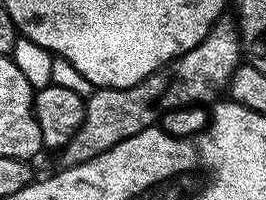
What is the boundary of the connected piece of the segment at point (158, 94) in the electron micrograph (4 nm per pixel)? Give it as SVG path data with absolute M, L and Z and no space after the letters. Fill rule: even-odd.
M227 19L215 21L210 27L206 39L202 39L202 43L198 43L198 47L186 51L181 57L176 57L170 64L163 65L146 79L142 79L142 83L134 83L134 87L126 87L125 89L97 88L92 91L92 94L87 94L82 127L78 127L78 131L70 139L70 143L64 145L62 150L63 164L70 166L86 163L90 159L110 151L110 147L114 147L142 131L153 128L159 122L156 121L159 117L164 117L167 113L174 112L175 109L188 109L191 105L211 106L227 90L228 80L232 78L234 71L241 63L242 46L237 22L235 20L227 21Z

